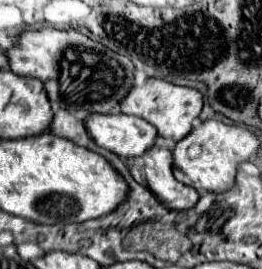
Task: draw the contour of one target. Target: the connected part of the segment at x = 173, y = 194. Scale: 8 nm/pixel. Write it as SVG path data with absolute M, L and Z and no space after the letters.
M152 147L144 155L130 159L130 173L134 181L150 187L154 197L168 209L184 211L196 205L198 191L182 185L172 175L172 151L164 147Z

